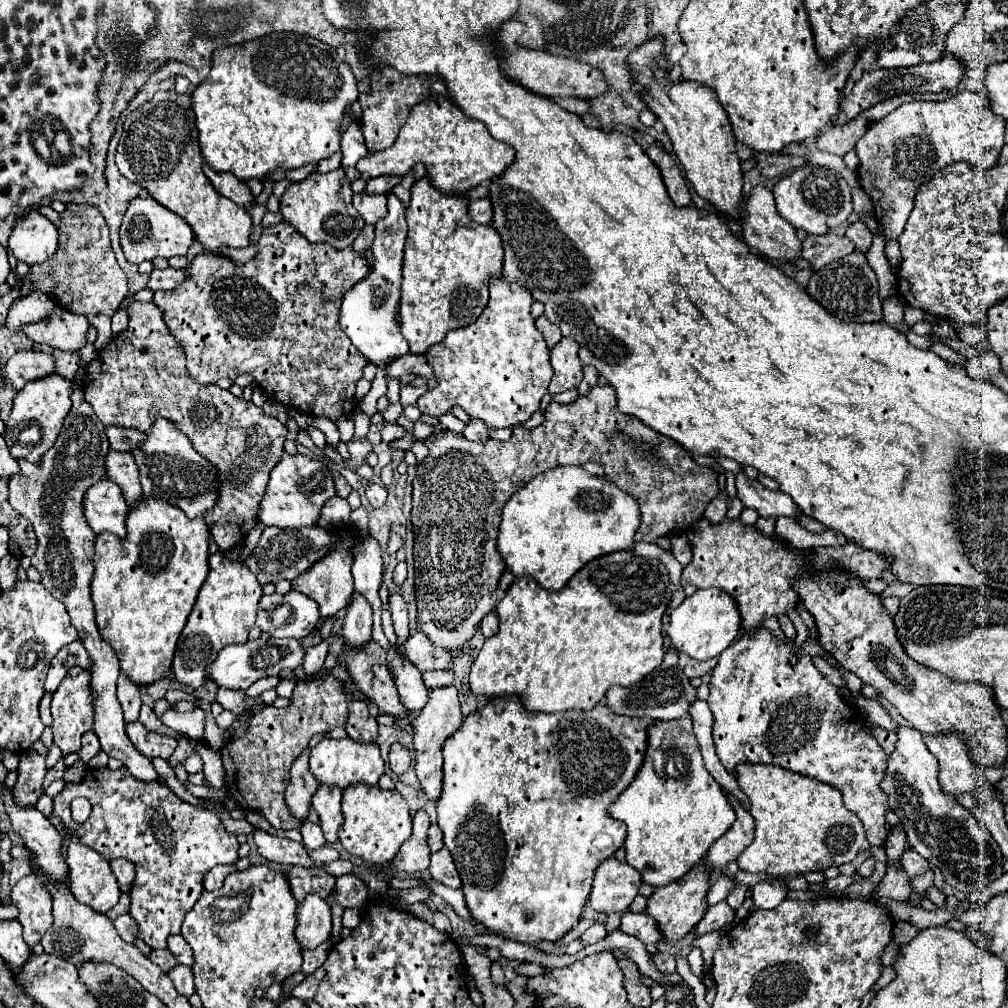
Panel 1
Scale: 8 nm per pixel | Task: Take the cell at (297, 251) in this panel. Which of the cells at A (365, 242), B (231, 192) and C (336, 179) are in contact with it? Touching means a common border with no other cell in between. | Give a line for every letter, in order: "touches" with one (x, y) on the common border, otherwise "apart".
A: touches (357, 253)
B: apart
C: touches (313, 242)

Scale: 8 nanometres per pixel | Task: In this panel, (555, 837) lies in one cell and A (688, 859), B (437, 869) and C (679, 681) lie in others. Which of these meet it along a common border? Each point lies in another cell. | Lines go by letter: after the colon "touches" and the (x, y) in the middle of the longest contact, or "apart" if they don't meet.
A: touches (629, 784)
B: touches (454, 864)
C: touches (628, 715)

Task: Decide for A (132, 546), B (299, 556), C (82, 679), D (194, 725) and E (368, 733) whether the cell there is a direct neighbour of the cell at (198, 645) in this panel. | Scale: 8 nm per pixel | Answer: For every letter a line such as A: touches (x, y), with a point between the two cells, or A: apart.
A: touches (190, 612)
B: touches (252, 573)
C: apart
D: apart
E: apart

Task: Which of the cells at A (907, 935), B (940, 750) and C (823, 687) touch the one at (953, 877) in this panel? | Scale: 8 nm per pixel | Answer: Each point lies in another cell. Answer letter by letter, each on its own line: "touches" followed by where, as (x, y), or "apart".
A: apart
B: touches (938, 769)
C: touches (880, 783)

